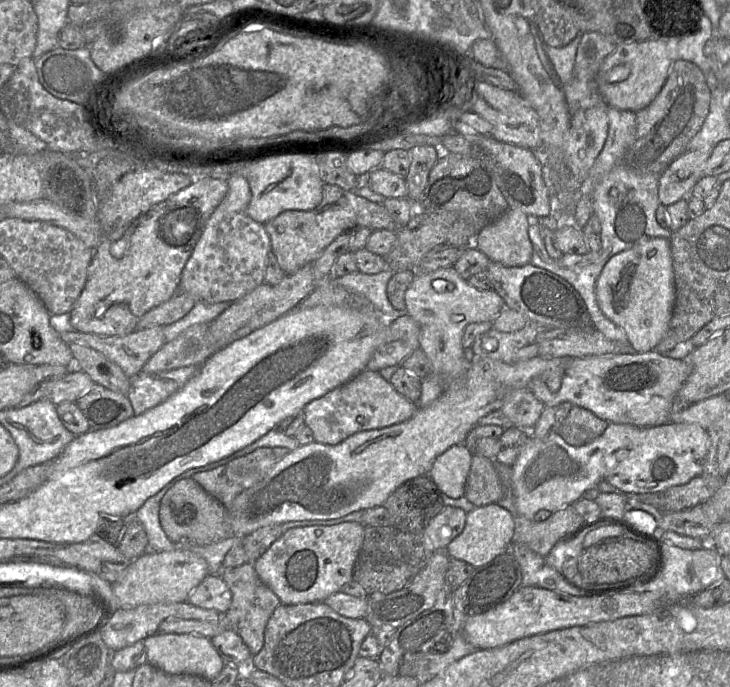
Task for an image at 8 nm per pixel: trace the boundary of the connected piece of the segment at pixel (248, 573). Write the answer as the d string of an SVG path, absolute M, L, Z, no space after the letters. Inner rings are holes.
M244 563L235 568L221 570L219 575L232 593L231 606L225 613L225 627L237 633L249 648L251 654L256 655L263 647L267 622L276 607L281 604L281 601L261 581L251 563Z

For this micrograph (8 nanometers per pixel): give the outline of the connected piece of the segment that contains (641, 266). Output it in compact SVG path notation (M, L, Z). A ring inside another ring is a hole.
M652 238L613 256L597 279L596 297L603 314L625 331L634 352L654 350L667 333L676 299L670 240Z

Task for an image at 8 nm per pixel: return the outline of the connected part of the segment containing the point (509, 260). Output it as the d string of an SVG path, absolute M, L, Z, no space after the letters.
M509 208L497 220L489 223L476 237L476 249L491 261L507 267L521 267L531 263L533 246L528 235L529 217L519 209Z

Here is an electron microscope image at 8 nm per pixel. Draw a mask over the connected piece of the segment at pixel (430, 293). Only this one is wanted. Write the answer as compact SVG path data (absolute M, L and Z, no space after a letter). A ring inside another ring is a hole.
M453 267L415 274L405 292L405 313L419 324L420 348L431 362L431 373L444 382L444 389L469 367L462 346L465 328L472 323L494 322L505 308L503 298L495 290L474 288Z

